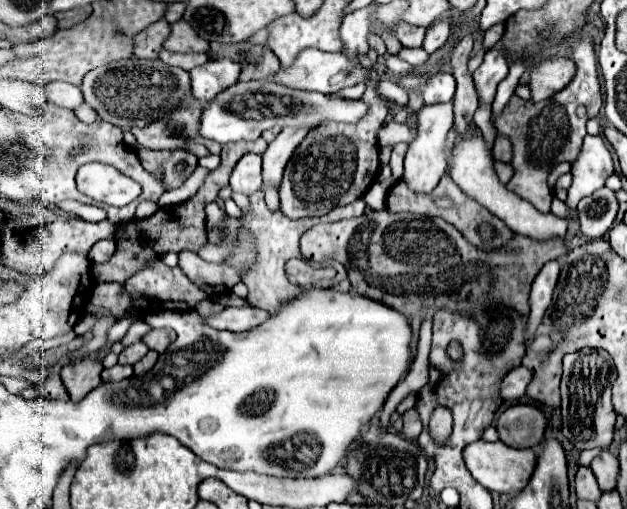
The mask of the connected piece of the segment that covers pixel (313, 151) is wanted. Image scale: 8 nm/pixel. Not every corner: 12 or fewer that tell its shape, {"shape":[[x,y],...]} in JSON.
{"shape":[[388,108],[310,130],[280,188],[288,218],[358,200],[380,172]]}

